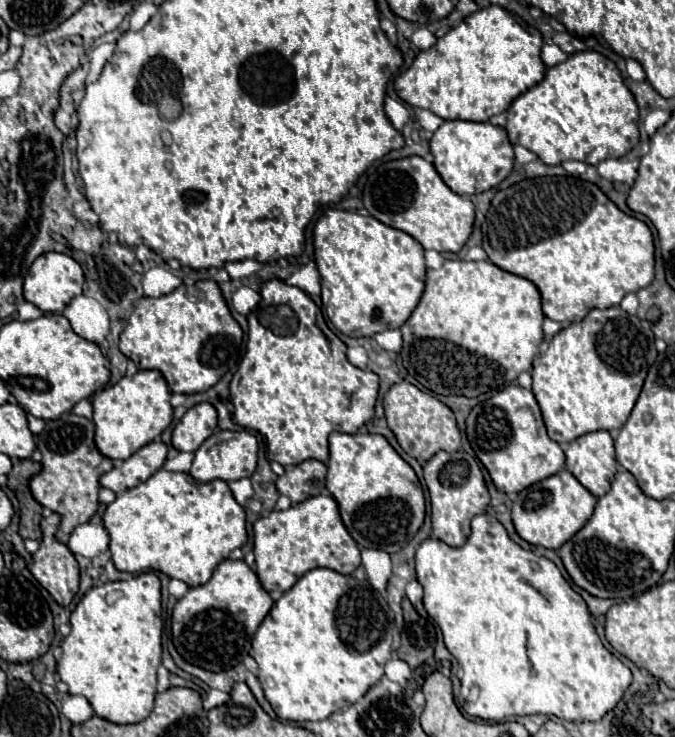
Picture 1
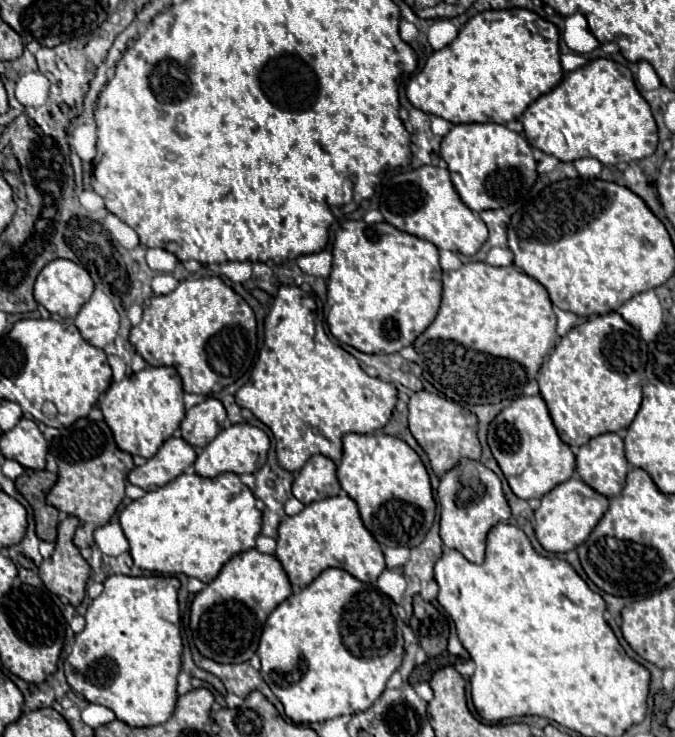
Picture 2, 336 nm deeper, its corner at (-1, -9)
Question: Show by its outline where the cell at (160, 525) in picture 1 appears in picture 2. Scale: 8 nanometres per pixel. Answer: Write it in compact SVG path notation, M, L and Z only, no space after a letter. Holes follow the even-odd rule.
M224 472L214 478L180 474L166 486L130 502L120 512L120 526L130 542L132 560L142 570L152 570L160 574L186 574L208 584L218 576L222 566L232 556L256 546L256 536L262 528L262 512L256 508L256 496L240 480L238 474Z

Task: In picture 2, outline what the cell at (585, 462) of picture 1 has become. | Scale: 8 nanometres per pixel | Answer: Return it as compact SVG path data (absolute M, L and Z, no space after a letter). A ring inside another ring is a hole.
M600 434L596 438L592 438L588 444L580 446L578 454L576 454L576 470L580 474L580 478L594 488L596 492L600 492L606 498L618 496L626 484L626 474L628 474L628 460L624 456L624 442L618 434Z

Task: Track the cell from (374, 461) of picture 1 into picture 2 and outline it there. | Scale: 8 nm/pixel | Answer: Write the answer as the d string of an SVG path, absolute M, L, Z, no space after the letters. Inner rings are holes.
M346 434L338 480L358 504L364 526L382 546L412 548L424 540L434 522L436 502L420 456L404 440L388 434Z

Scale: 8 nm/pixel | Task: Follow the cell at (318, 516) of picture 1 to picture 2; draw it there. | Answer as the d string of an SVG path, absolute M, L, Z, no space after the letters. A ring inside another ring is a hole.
M348 494L312 502L300 514L282 520L276 558L290 576L292 586L300 588L308 586L326 568L342 568L362 582L374 582L386 568L382 546L364 528L358 506Z

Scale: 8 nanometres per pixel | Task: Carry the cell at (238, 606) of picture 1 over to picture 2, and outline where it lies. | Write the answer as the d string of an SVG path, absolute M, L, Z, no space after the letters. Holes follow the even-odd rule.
M256 548L236 554L192 602L190 628L196 648L220 664L248 662L258 650L268 614L290 594L292 584L276 556L262 554Z

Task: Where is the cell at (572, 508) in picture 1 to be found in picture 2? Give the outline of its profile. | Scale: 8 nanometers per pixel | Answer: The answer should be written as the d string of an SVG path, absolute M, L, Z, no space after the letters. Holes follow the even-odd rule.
M570 478L562 484L558 484L554 490L550 490L542 498L540 508L536 510L536 524L534 524L536 538L542 544L542 548L548 552L558 554L558 552L574 550L576 546L580 546L590 536L590 532L594 530L594 526L598 524L598 520L602 518L602 514L606 510L608 510L608 498L606 496L592 490L582 480Z

